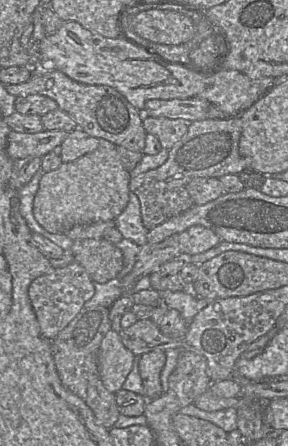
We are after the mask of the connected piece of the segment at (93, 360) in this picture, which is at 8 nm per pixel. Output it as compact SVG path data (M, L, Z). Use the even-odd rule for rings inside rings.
M83 307L77 316L51 340L52 355L61 383L80 397L92 410L96 421L108 430L114 427L120 415L115 394L104 387L99 376L98 353L102 339L110 329L109 308Z

